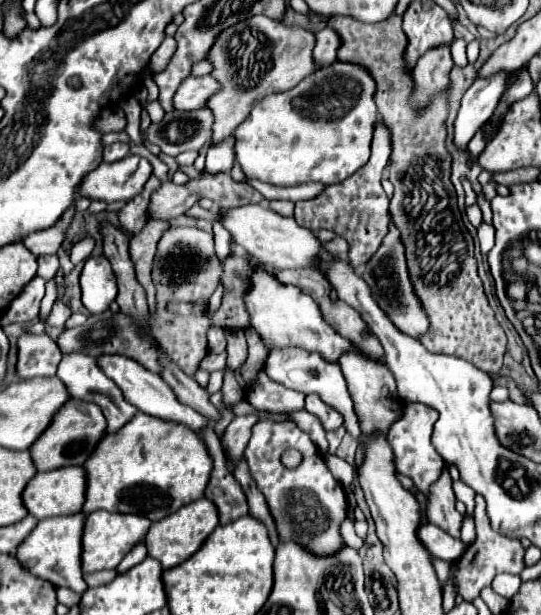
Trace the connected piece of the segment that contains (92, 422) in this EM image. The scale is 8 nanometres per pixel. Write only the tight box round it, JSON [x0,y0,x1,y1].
[28,399,106,471]

